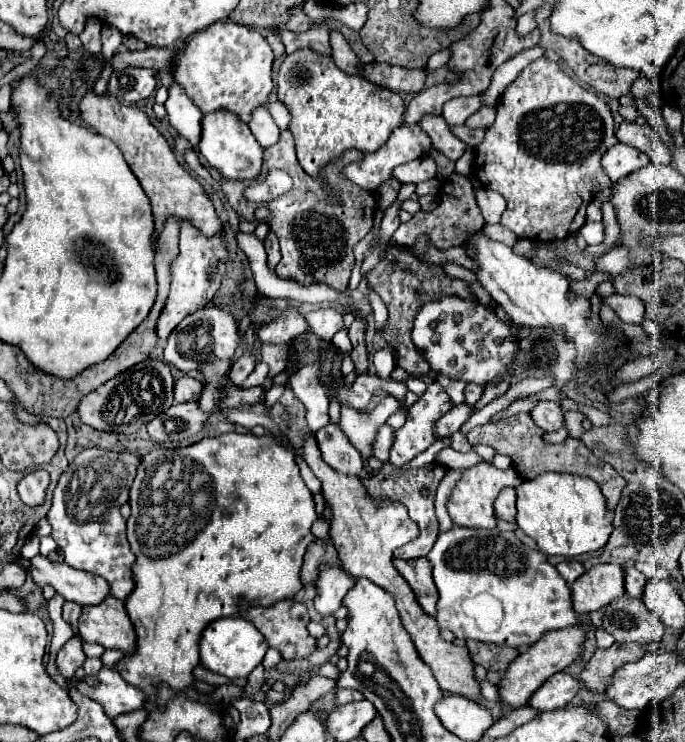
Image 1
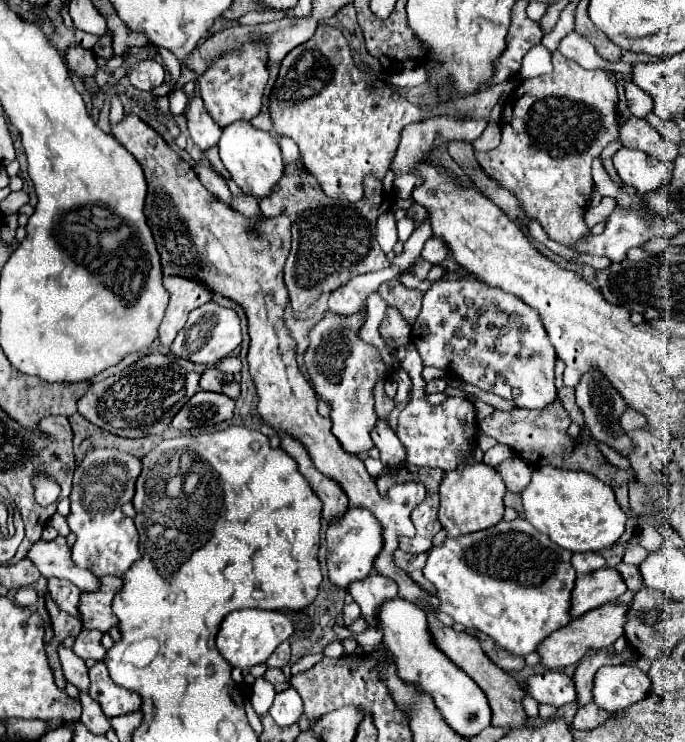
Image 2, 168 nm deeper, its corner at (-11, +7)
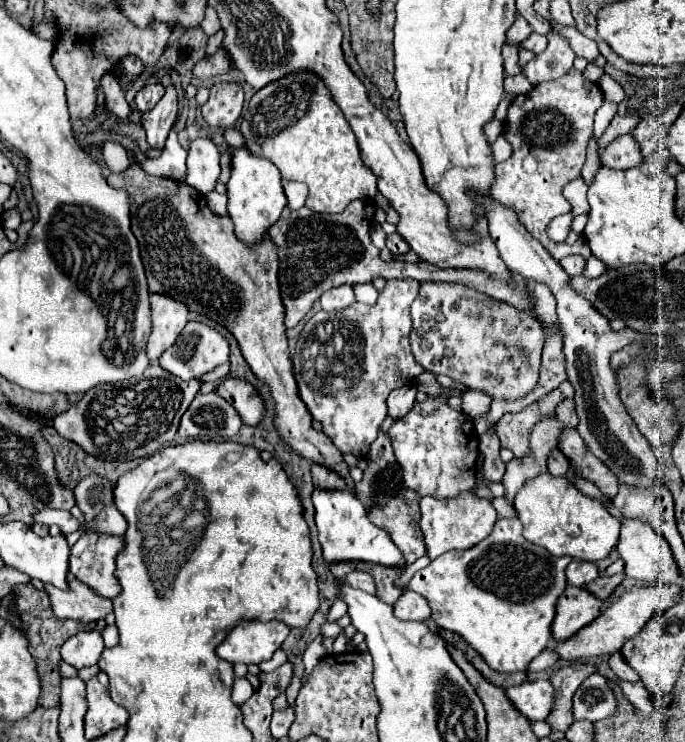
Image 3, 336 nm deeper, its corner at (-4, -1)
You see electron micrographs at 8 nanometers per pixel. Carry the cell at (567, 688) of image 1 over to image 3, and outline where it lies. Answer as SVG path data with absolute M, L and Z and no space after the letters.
M547 679L525 681L509 687L505 693L529 721L545 721L555 705L555 689Z

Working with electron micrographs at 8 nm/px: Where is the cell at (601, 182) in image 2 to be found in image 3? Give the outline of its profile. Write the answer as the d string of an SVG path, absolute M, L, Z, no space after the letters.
M607 101L601 105L601 109L599 109L597 115L595 115L595 133L593 133L595 139L601 139L601 135L603 135L605 129L609 127L611 119L615 117L615 113L617 113L617 105L607 103Z

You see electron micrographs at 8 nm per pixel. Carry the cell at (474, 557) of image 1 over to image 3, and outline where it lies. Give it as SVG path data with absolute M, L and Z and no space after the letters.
M517 517L499 519L487 539L473 545L471 549L449 551L433 559L425 569L411 577L407 589L427 597L431 619L441 629L461 635L473 649L477 649L477 653L487 661L491 669L501 673L515 673L525 671L531 659L535 659L549 645L555 605L567 587L565 567L571 561L571 557L553 557L539 545L525 541Z

